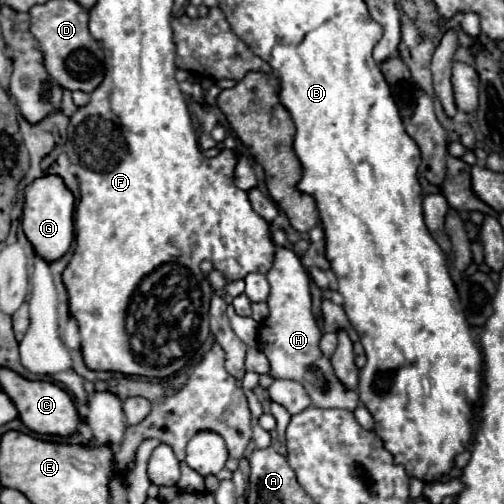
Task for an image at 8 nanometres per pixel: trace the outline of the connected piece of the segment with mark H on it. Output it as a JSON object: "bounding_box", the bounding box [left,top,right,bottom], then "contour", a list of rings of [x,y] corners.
{"bounding_box":[259,248,359,411],"contour":[[[281,248],[275,253],[273,267],[267,273],[267,281],[271,285],[271,293],[267,299],[269,317],[265,319],[259,339],[263,343],[263,353],[271,363],[271,377],[293,379],[301,383],[311,397],[315,407],[333,407],[355,411],[359,405],[359,395],[353,389],[343,387],[339,377],[333,371],[329,357],[325,357],[319,349],[321,331],[311,313],[311,293],[309,293],[309,275],[291,249]]]}

